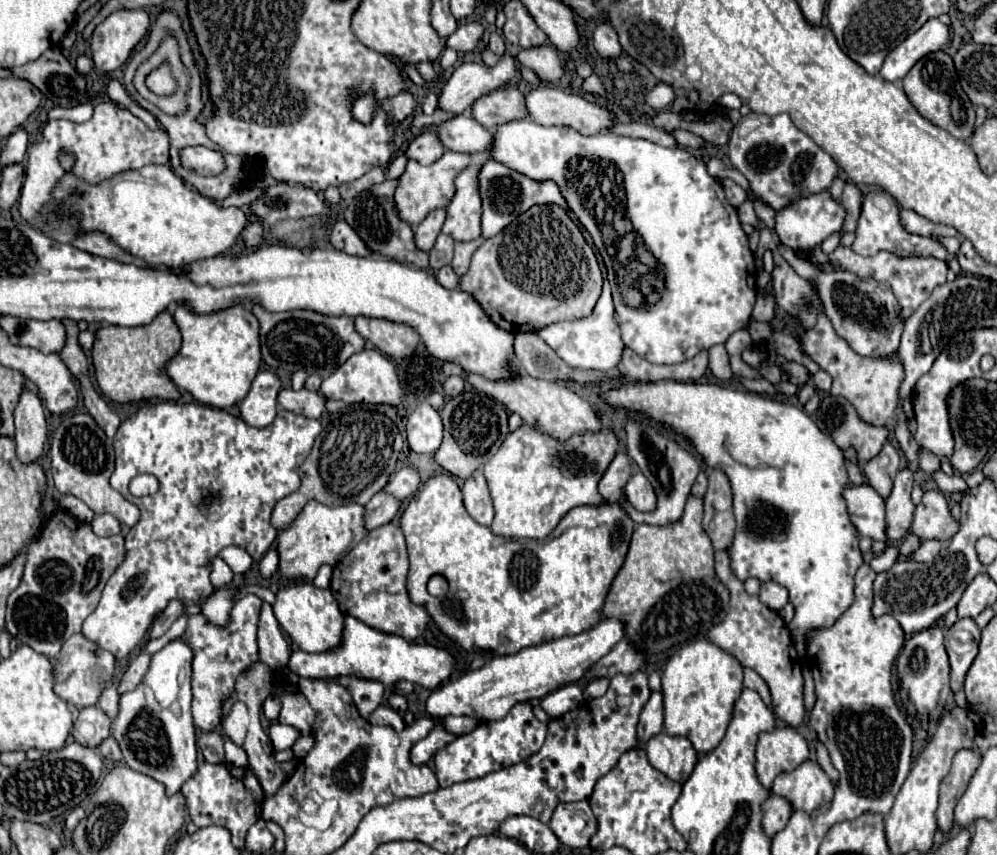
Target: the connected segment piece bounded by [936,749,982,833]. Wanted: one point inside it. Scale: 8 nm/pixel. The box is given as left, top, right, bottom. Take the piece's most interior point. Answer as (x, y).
(966, 762)

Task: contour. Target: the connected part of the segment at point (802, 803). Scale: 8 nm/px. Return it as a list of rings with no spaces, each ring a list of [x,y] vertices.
[[[806,759],[794,771],[780,773],[774,779],[772,793],[788,797],[794,809],[812,813],[818,805],[832,801],[834,787],[822,767],[816,761]]]

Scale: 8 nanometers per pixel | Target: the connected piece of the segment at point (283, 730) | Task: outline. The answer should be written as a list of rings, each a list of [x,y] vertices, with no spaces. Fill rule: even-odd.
[[[274,723],[274,725],[270,727],[270,741],[272,741],[274,751],[290,749],[298,737],[300,737],[300,733],[298,733],[294,727],[290,727],[290,725]]]

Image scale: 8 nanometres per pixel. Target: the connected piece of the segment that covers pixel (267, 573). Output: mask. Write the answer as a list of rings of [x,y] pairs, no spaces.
[[[270,547],[266,551],[266,555],[260,559],[258,573],[264,579],[270,579],[270,577],[274,577],[278,573],[278,549],[276,547]]]

